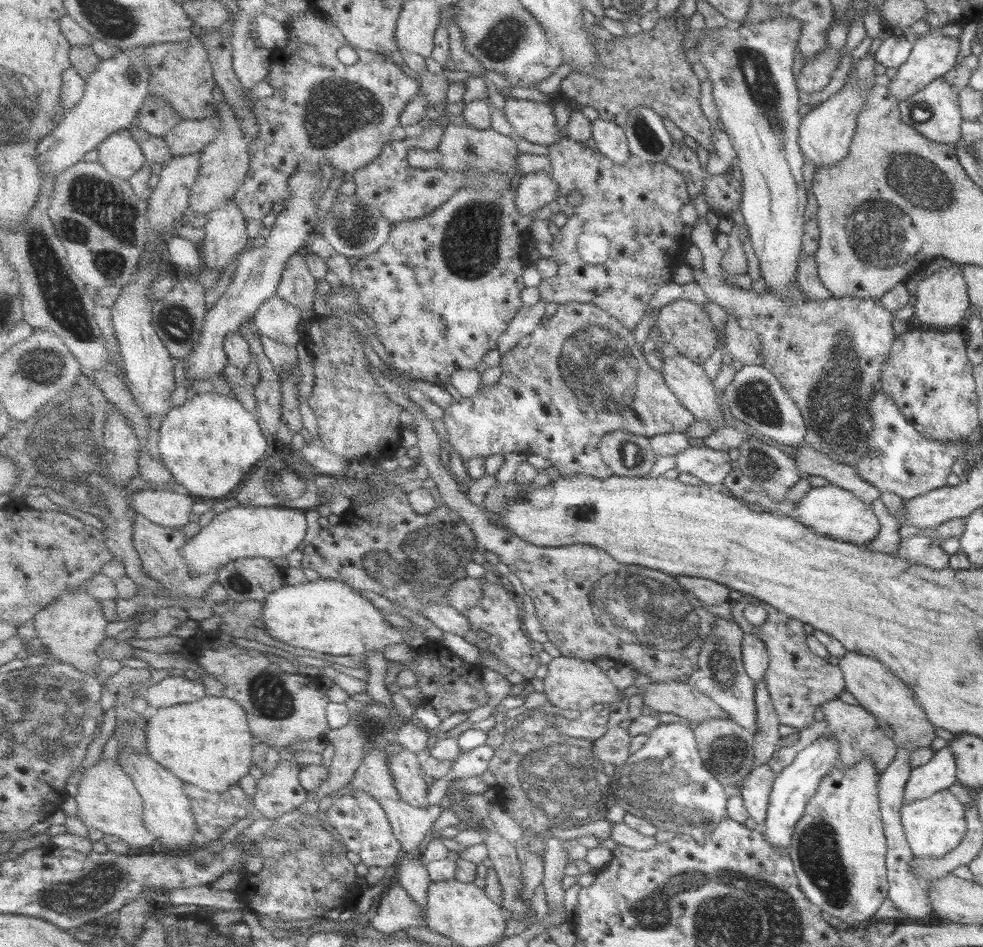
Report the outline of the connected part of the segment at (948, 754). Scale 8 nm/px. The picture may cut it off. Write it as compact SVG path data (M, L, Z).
M946 746L936 750L930 762L911 770L904 787L904 803L913 798L930 798L935 792L957 783L955 754Z

